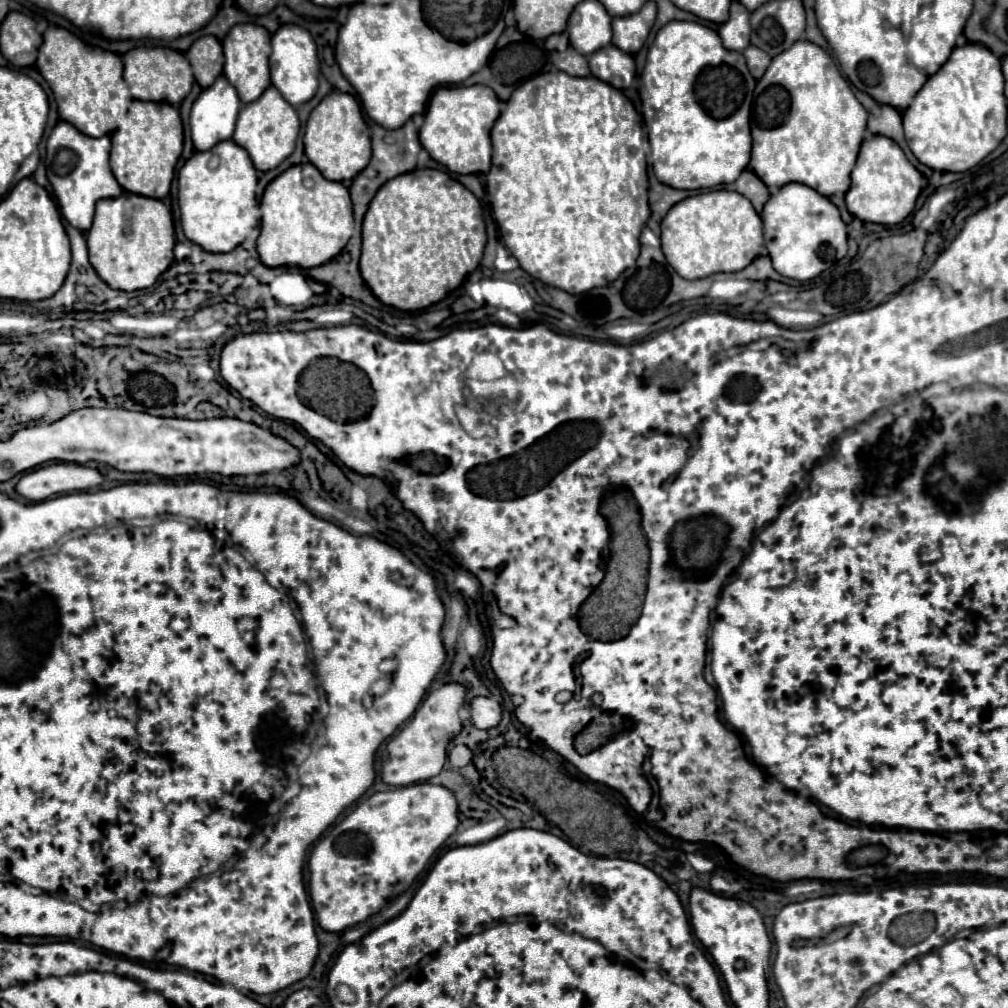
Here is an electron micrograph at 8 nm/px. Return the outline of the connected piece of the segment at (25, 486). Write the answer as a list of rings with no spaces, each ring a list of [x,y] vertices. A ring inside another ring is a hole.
[[[57,462],[23,474],[15,490],[29,502],[43,502],[53,494],[89,490],[93,486],[99,486],[101,482],[103,476],[95,468]]]

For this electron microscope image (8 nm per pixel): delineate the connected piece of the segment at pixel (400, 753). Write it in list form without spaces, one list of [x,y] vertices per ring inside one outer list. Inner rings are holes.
[[[447,684],[439,690],[433,690],[417,708],[409,724],[405,724],[399,732],[395,732],[385,746],[389,760],[385,762],[385,754],[381,760],[381,778],[391,786],[409,786],[431,776],[437,776],[447,760],[447,744],[449,740],[461,732],[461,710],[465,704],[465,688],[461,684]]]

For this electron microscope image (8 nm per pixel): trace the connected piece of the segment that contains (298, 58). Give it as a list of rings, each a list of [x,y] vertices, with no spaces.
[[[295,24],[281,26],[273,38],[271,38],[271,84],[291,102],[291,106],[299,106],[303,102],[309,102],[317,92],[317,76],[319,76],[319,58],[317,58],[317,46],[311,38],[311,34]]]

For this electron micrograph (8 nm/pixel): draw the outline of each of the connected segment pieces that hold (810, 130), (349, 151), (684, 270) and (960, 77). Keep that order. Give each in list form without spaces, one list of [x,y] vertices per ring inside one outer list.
[[[799,40],[795,42],[795,46],[791,46],[791,50],[777,54],[765,76],[757,82],[751,114],[753,154],[749,168],[759,176],[759,180],[769,188],[769,192],[777,192],[789,182],[805,184],[817,190],[821,196],[847,192],[851,186],[849,176],[855,166],[865,128],[867,110],[863,110],[863,106],[855,98],[847,80],[837,70],[833,58],[813,42]]]
[[[337,90],[327,94],[307,120],[303,144],[309,162],[327,180],[343,182],[355,178],[355,174],[359,174],[371,158],[371,138],[359,102],[351,94],[343,94]]]
[[[713,190],[675,204],[661,222],[661,248],[673,270],[687,280],[747,268],[763,246],[763,224],[753,204],[739,192]]]
[[[965,44],[963,48],[955,48],[951,58],[927,80],[927,84],[913,98],[913,104],[903,112],[905,138],[915,158],[933,170],[945,172],[965,172],[977,166],[1001,144],[1007,134],[1007,100],[1003,94],[1003,84],[1001,60],[989,48],[981,44]]]

